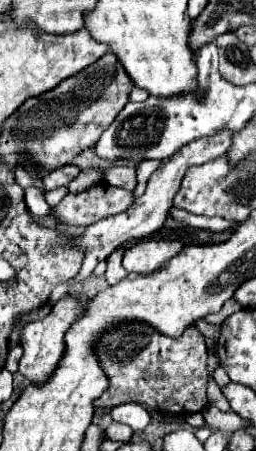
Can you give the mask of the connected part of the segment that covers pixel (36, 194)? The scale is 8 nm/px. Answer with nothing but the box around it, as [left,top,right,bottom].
[25,187,51,217]

